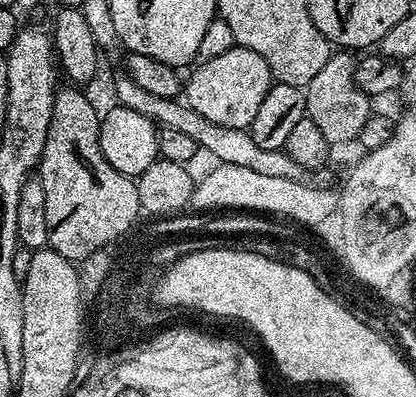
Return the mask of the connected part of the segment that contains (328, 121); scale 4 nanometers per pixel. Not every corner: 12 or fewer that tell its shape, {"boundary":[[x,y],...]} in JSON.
{"boundary":[[330,53],[304,86],[323,140],[349,142],[371,116],[355,58]]}

